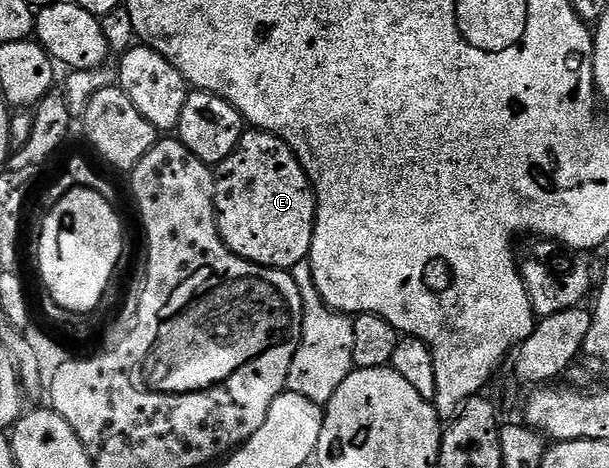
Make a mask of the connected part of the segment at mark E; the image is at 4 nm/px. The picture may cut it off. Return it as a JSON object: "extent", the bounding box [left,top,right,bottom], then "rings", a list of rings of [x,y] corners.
{"extent":[215,131,315,270],"rings":[[[244,131],[233,154],[215,172],[215,224],[228,250],[254,264],[290,270],[310,257],[315,233],[315,190],[284,140],[268,132]]]}

